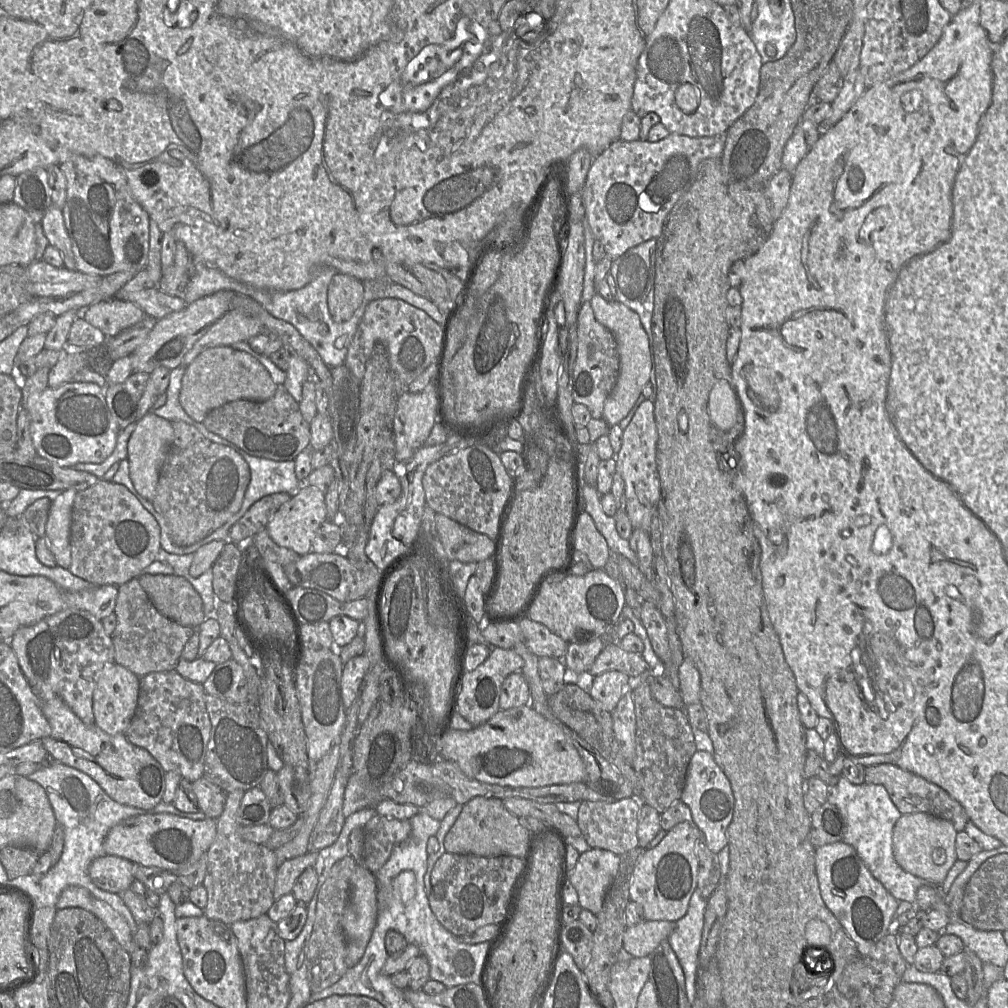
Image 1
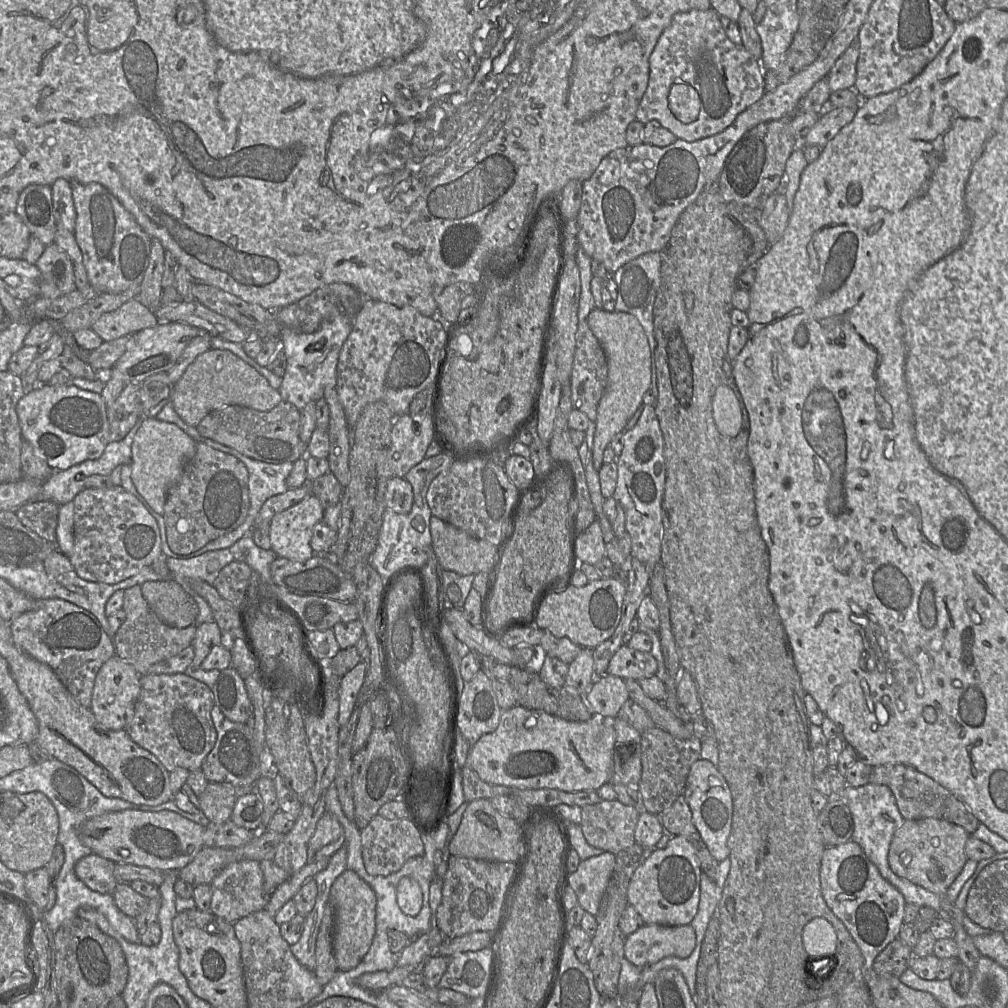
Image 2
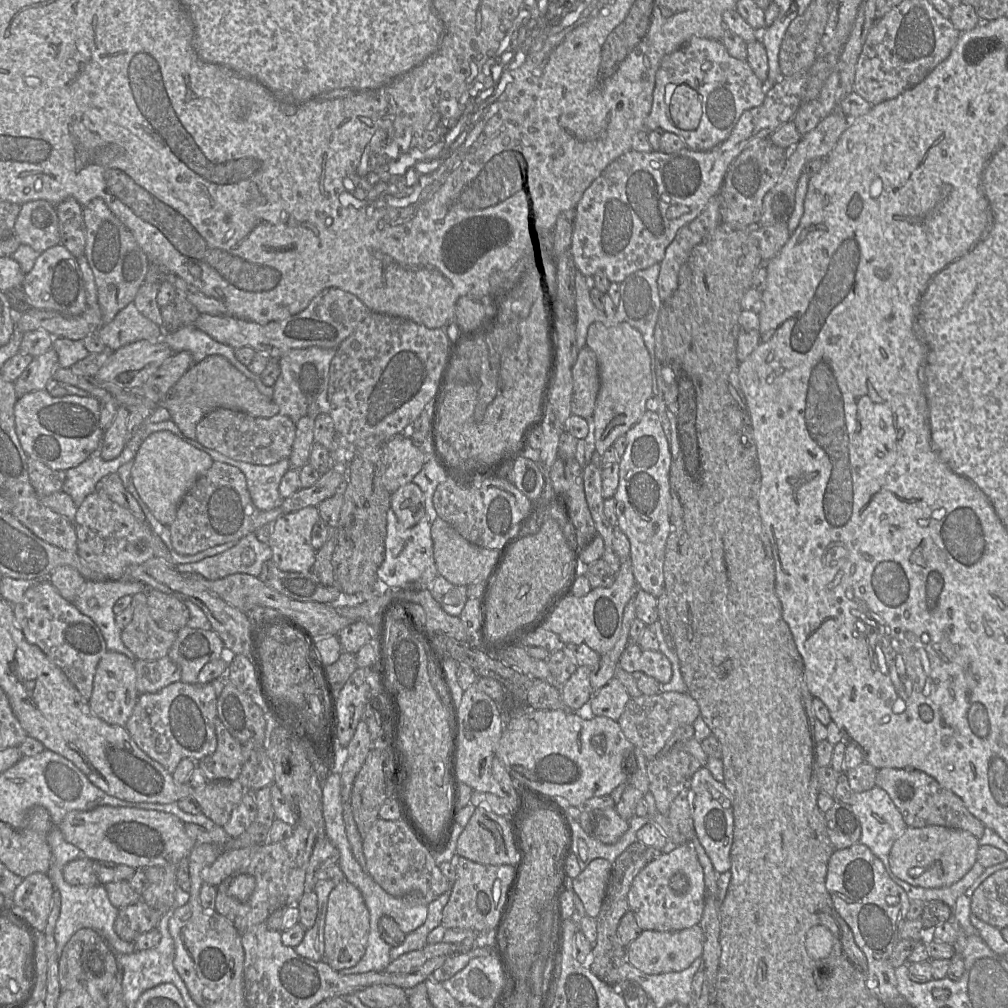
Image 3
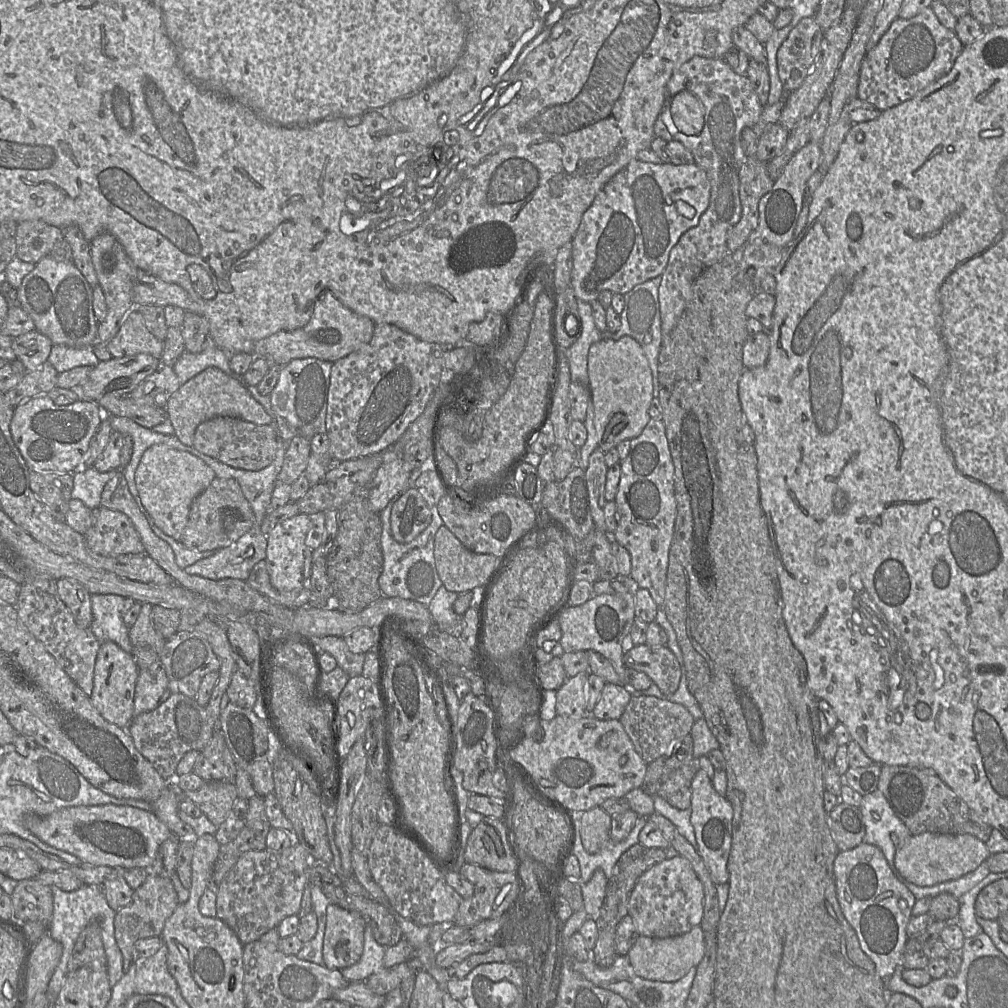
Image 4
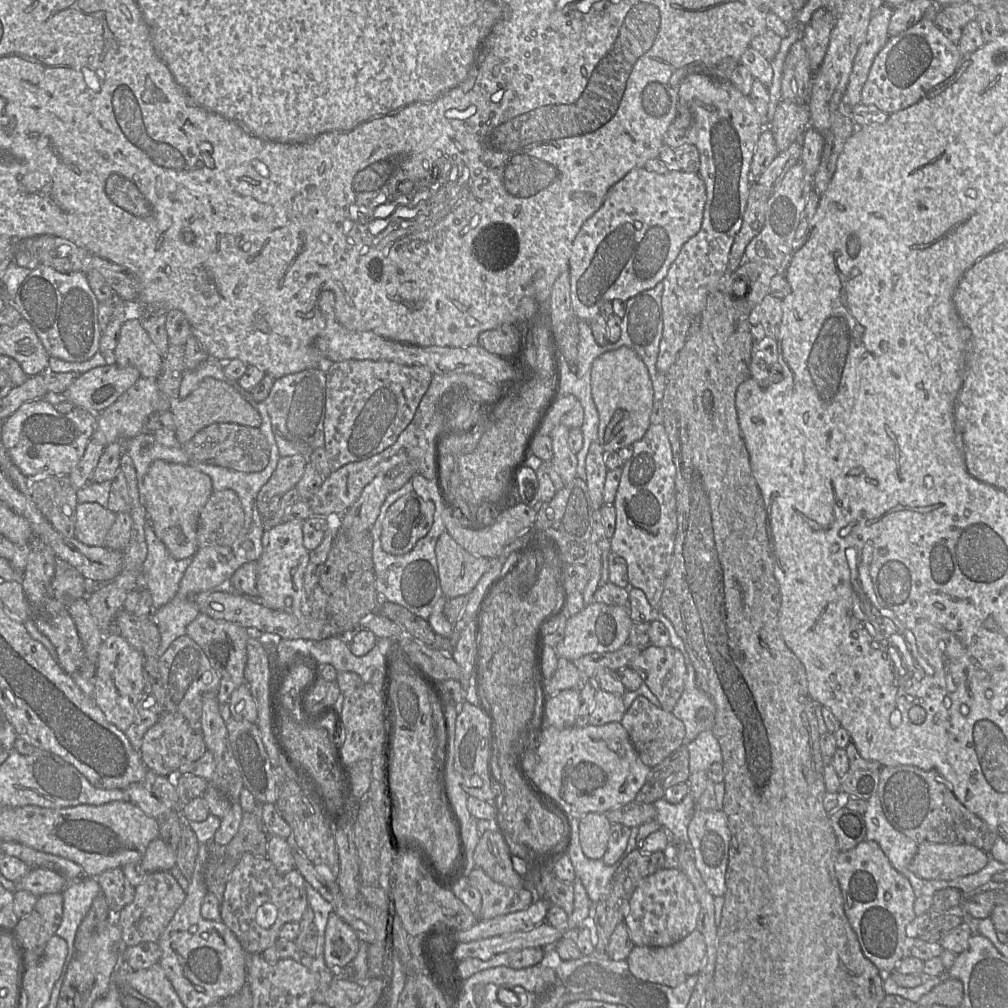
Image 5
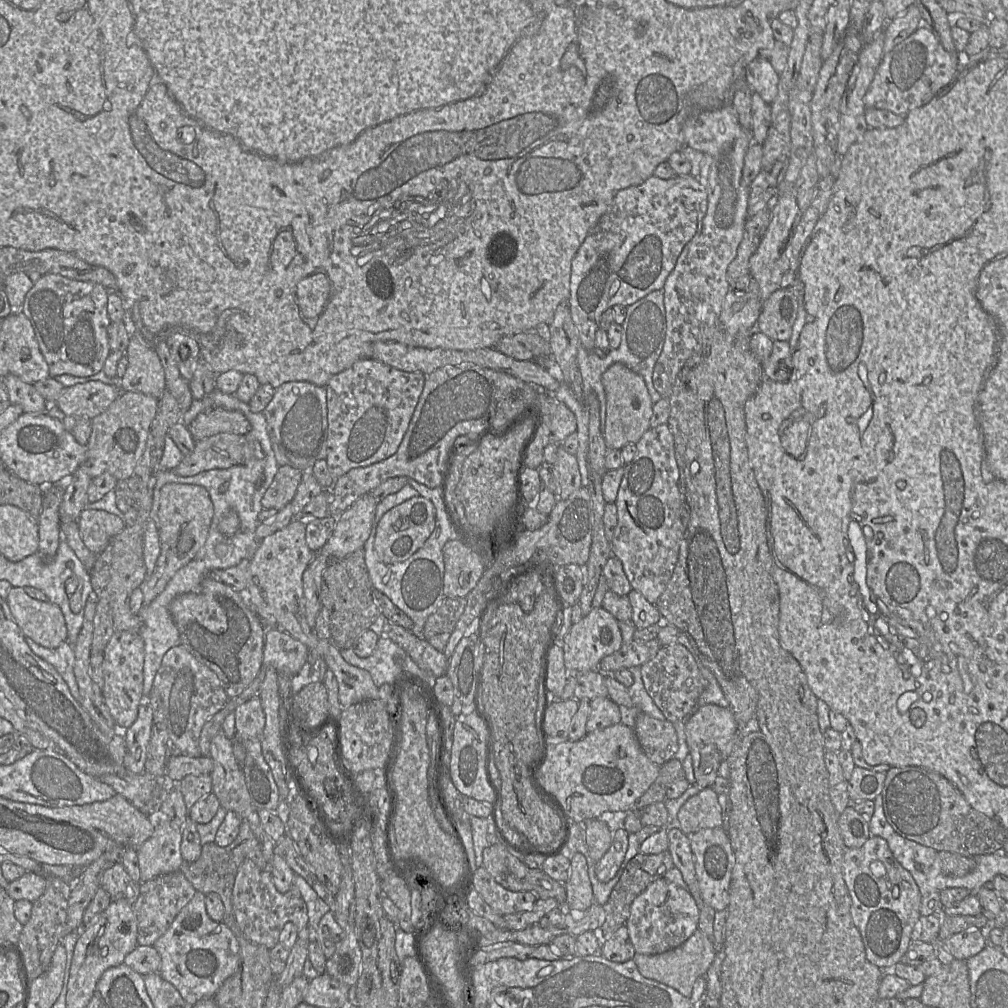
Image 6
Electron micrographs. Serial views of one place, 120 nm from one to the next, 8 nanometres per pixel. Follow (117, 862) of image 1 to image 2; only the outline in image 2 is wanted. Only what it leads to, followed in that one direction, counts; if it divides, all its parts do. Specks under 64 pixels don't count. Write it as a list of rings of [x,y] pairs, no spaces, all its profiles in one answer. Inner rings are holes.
[[[92,853],[80,859],[74,870],[76,876],[90,889],[112,895],[119,883],[114,875],[115,866],[113,861]]]

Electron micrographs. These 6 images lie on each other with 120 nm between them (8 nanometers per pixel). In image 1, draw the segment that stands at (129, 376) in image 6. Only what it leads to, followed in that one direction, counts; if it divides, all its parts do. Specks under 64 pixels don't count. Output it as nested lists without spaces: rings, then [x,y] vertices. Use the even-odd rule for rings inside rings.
[[[113,297],[90,305],[82,312],[82,317],[98,328],[107,339],[142,323],[147,316],[136,304]]]

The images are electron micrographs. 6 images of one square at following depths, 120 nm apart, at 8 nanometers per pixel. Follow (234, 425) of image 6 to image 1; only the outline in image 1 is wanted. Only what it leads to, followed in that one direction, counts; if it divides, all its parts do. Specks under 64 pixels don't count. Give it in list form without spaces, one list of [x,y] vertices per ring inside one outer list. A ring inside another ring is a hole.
[[[218,346],[204,350],[186,367],[179,401],[188,416],[202,423],[208,412],[215,408],[235,400],[264,402],[276,389],[277,384],[256,359],[231,346]]]

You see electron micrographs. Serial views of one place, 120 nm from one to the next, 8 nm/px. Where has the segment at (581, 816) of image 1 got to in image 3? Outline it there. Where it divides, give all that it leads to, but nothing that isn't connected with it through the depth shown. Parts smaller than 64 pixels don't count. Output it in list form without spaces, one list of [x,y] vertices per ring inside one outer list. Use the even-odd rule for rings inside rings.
[[[615,807],[592,812],[593,836],[604,844],[614,844],[627,831],[629,822],[619,816]]]

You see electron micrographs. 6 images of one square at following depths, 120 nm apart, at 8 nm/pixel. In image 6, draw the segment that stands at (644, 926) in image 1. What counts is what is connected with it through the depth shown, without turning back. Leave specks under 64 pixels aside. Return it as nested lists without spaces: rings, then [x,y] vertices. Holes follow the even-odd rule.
[[[698,928],[685,942],[673,949],[653,955],[636,953],[633,960],[643,977],[668,985],[683,996],[689,996],[694,982],[705,976],[716,951],[711,939]]]

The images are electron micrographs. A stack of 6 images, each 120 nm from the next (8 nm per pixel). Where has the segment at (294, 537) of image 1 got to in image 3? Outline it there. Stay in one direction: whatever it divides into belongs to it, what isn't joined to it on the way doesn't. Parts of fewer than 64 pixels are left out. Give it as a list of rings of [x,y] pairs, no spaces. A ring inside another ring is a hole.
[[[308,506],[296,512],[285,513],[272,524],[268,545],[272,551],[272,561],[282,571],[310,571],[315,562],[316,550],[311,544],[311,533],[314,524],[320,519],[318,508]]]

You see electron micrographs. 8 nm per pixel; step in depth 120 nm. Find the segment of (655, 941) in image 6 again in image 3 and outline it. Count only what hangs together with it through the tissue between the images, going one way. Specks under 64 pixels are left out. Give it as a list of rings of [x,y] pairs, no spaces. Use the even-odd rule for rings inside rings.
[[[690,843],[678,845],[671,852],[664,853],[657,859],[648,863],[641,871],[635,876],[628,892],[629,909],[634,913],[638,920],[638,924],[642,930],[656,930],[656,931],[679,931],[690,928],[700,923],[704,911],[704,903],[706,899],[706,890],[704,882],[703,868],[698,860],[697,854]]]

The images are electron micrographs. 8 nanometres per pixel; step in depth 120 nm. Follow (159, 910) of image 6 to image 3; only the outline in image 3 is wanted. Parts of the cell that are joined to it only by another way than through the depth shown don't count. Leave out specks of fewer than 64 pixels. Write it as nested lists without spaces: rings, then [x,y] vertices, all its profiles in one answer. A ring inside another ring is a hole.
[[[142,899],[119,909],[114,923],[116,934],[124,941],[135,942],[137,937],[158,927],[162,914]]]

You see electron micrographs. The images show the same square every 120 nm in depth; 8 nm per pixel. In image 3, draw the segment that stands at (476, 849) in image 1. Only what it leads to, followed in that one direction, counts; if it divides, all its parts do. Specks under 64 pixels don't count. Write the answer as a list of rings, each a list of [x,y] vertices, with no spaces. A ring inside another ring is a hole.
[[[476,807],[457,840],[456,854],[475,863],[514,867],[518,856],[506,817]]]

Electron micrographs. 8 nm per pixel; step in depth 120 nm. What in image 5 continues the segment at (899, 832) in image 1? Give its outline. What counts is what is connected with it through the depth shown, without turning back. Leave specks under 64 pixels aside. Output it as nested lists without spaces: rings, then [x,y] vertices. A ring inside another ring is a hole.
[[[923,842],[911,861],[910,870],[925,880],[955,880],[982,870],[989,853],[970,844]]]

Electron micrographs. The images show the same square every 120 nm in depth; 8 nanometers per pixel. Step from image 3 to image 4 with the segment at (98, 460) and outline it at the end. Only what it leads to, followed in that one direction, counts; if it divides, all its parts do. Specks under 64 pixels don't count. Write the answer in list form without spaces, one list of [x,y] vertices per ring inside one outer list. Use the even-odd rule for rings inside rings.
[[[94,466],[80,468],[73,473],[72,498],[80,500],[91,510],[100,507],[103,488],[116,471],[99,472]]]

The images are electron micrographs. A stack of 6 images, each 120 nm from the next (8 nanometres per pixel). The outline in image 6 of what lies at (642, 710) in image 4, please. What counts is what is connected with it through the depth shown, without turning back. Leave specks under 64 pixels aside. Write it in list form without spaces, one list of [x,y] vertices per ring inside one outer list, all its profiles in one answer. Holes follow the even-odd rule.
[[[639,712],[635,718],[634,732],[646,756],[657,765],[674,758],[679,748],[674,724],[667,719],[658,720]]]

